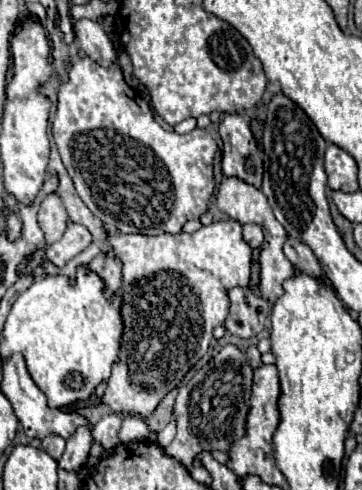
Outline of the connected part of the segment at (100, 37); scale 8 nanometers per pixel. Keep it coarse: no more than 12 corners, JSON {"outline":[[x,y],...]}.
{"outline":[[94,20],[74,24],[76,46],[98,64],[114,64],[118,54]]}

